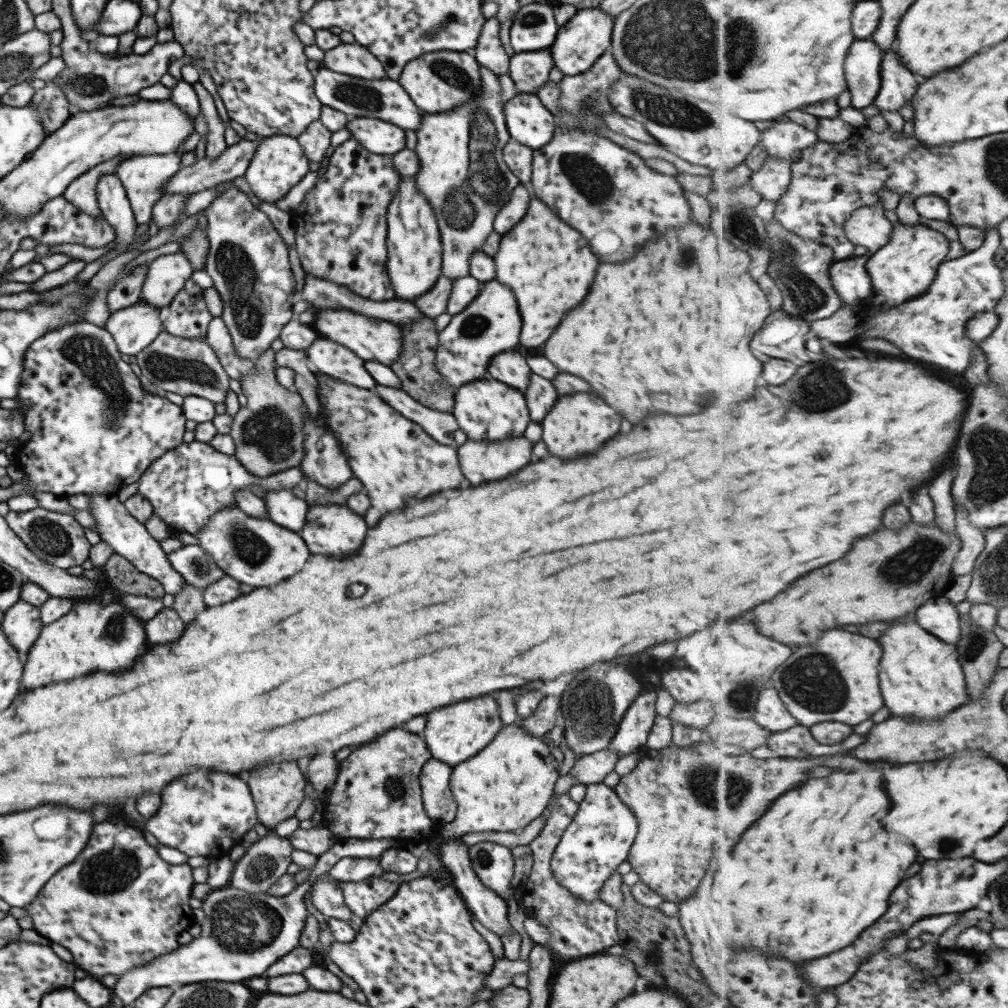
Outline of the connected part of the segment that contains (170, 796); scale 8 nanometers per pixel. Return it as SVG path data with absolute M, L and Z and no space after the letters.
M192 772L170 782L160 796L160 808L153 817L146 819L144 831L148 830L155 836L159 844L175 848L189 857L205 856L211 860L228 857L232 847L240 845L246 832L259 823L256 806L244 776L224 772Z

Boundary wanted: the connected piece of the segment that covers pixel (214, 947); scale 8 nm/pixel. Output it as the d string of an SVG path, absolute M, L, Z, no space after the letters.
M309 880L304 881L284 896L267 892L246 893L230 886L213 889L202 900L201 908L206 917L200 936L187 944L178 945L176 950L162 954L144 966L130 968L124 976L120 976L112 992L122 998L124 1004L130 1004L152 986L170 986L176 982L192 984L204 980L240 982L262 976L278 958L300 946L302 929L309 915L304 896L310 892L311 884Z

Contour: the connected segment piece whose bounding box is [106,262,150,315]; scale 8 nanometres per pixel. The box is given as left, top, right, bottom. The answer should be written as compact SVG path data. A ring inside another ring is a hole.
M145 262L140 266L132 269L132 274L126 276L124 280L120 280L118 284L108 290L106 297L106 307L109 314L112 315L115 311L126 309L140 302L140 291L146 281L146 273L150 269L150 263Z

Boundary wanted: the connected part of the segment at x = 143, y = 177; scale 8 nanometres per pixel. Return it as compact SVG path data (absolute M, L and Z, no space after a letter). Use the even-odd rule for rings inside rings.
M181 153L134 155L127 157L118 164L115 174L122 182L130 202L136 224L151 222L154 204L165 194L165 185L181 170Z

